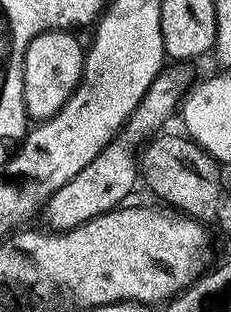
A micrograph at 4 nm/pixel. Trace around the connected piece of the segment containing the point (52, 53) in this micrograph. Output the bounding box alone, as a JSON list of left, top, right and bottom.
[21,31,85,119]

